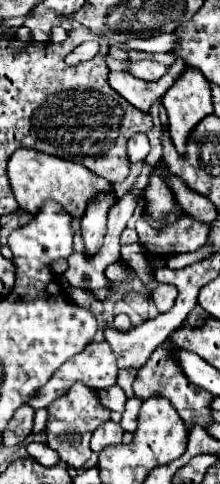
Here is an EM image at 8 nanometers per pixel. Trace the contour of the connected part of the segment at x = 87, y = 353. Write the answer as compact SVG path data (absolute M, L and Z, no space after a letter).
M91 342L89 346L87 346L87 350L83 350L83 352L79 352L79 354L75 354L75 358L69 358L53 376L51 376L51 380L43 386L43 388L39 388L37 390L37 394L31 398L31 402L27 402L33 410L37 410L37 408L47 408L55 398L59 398L59 396L63 396L75 382L85 382L87 386L91 386L91 388L95 388L95 390L101 390L101 388L107 388L107 386L113 386L115 384L115 378L117 378L117 362L115 362L115 356L113 356L113 352L111 352L111 348L109 348L109 344L107 342Z

